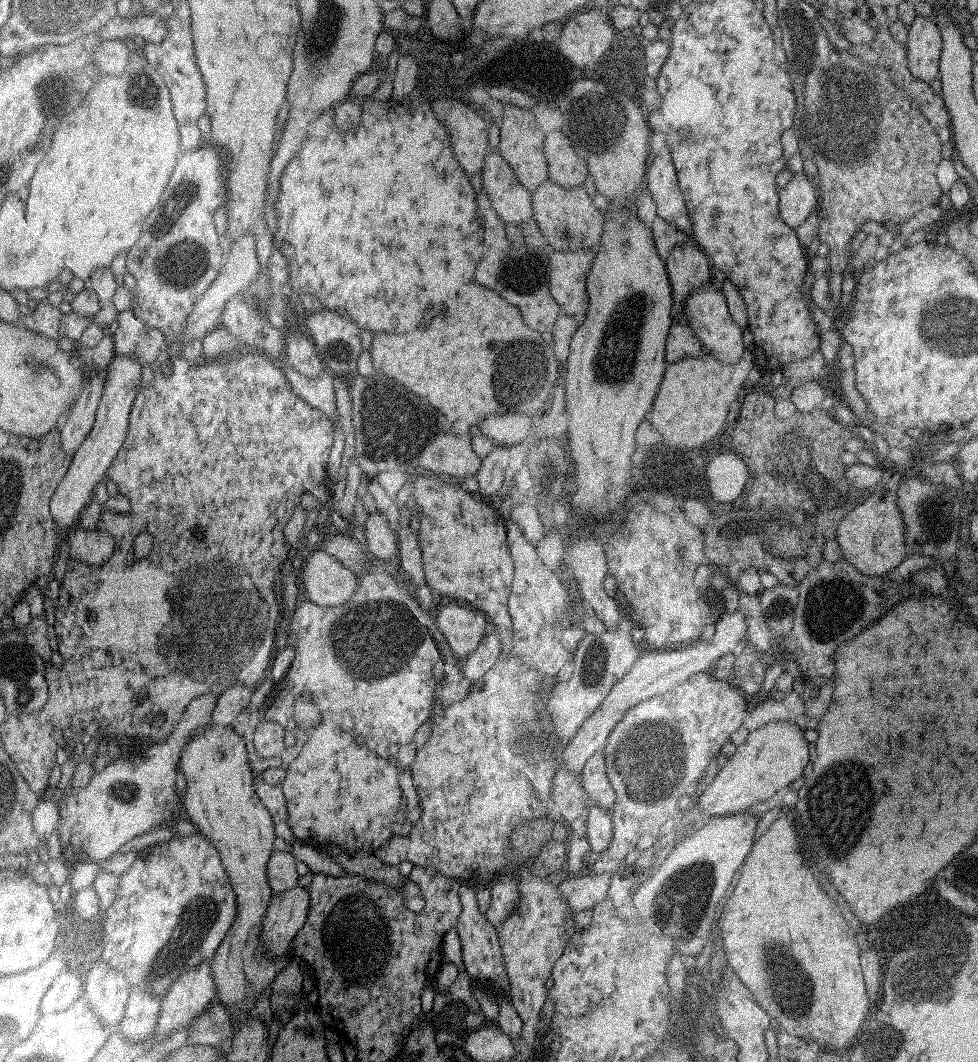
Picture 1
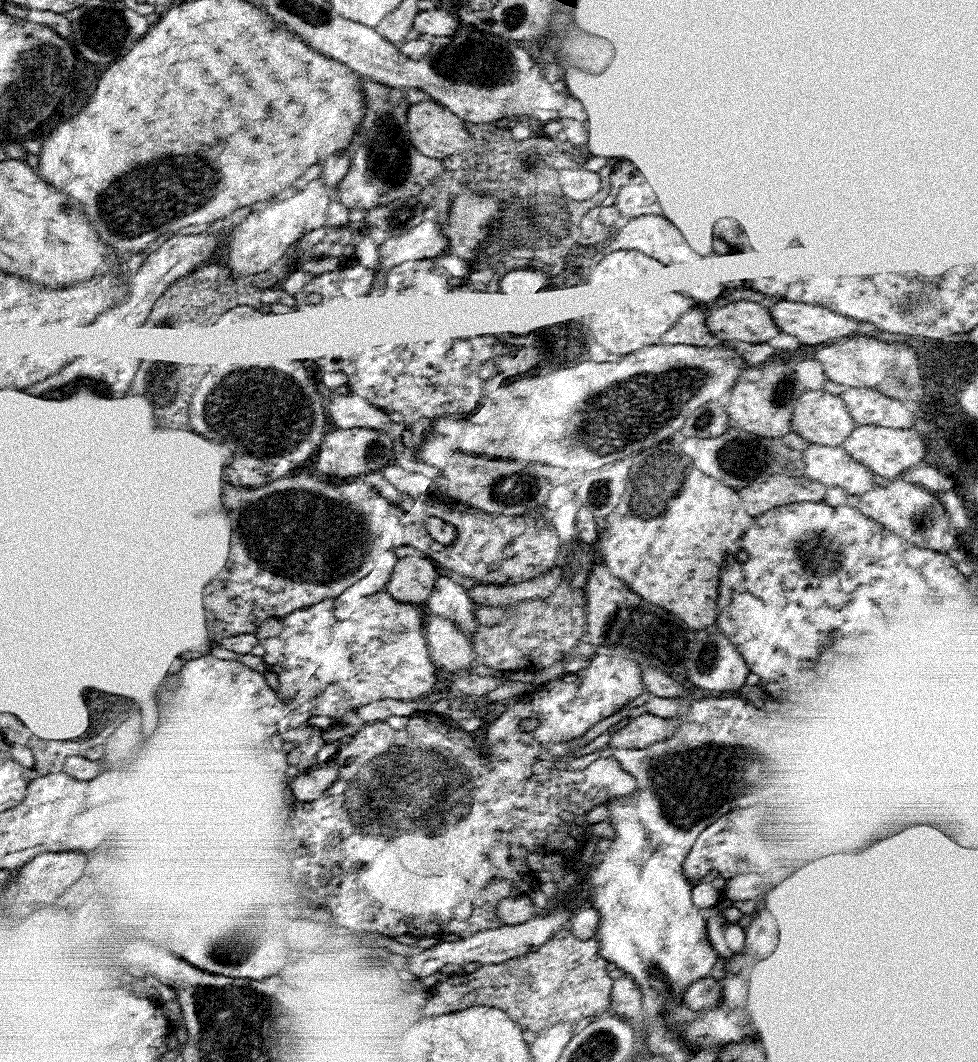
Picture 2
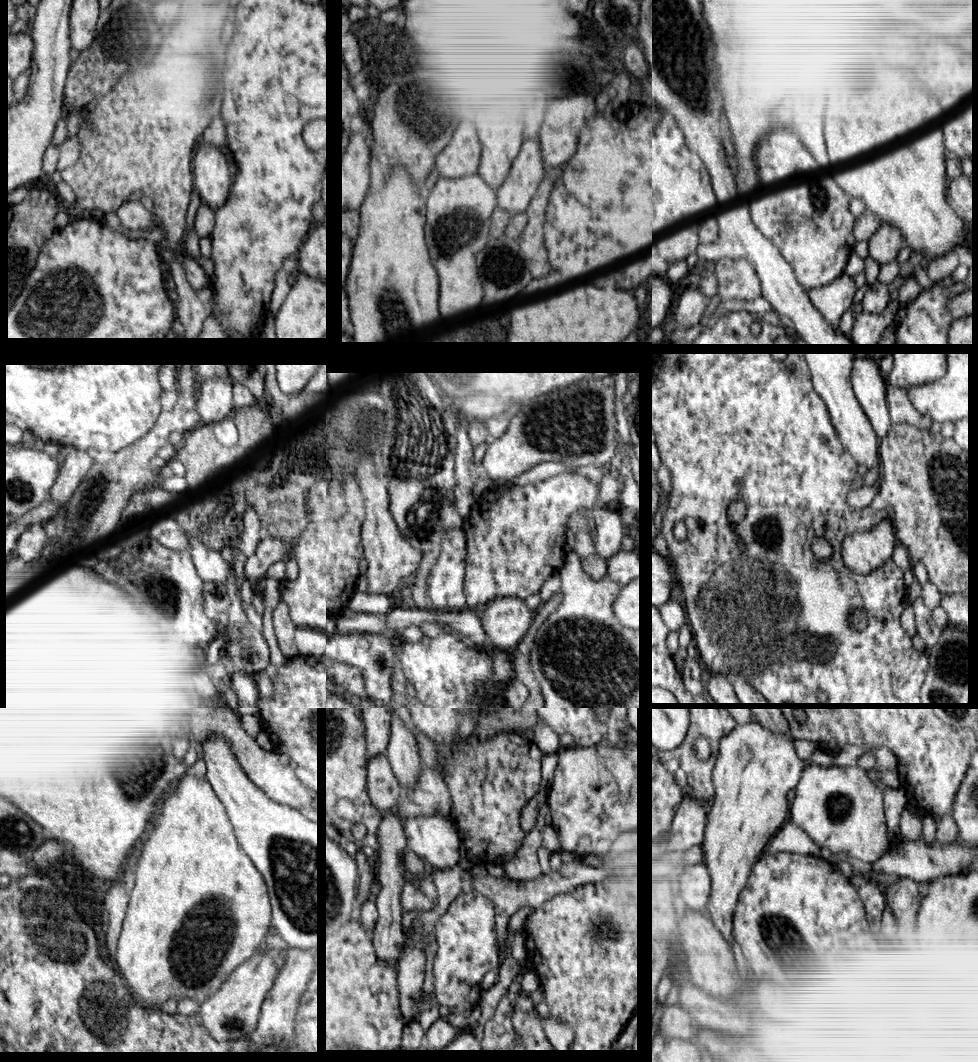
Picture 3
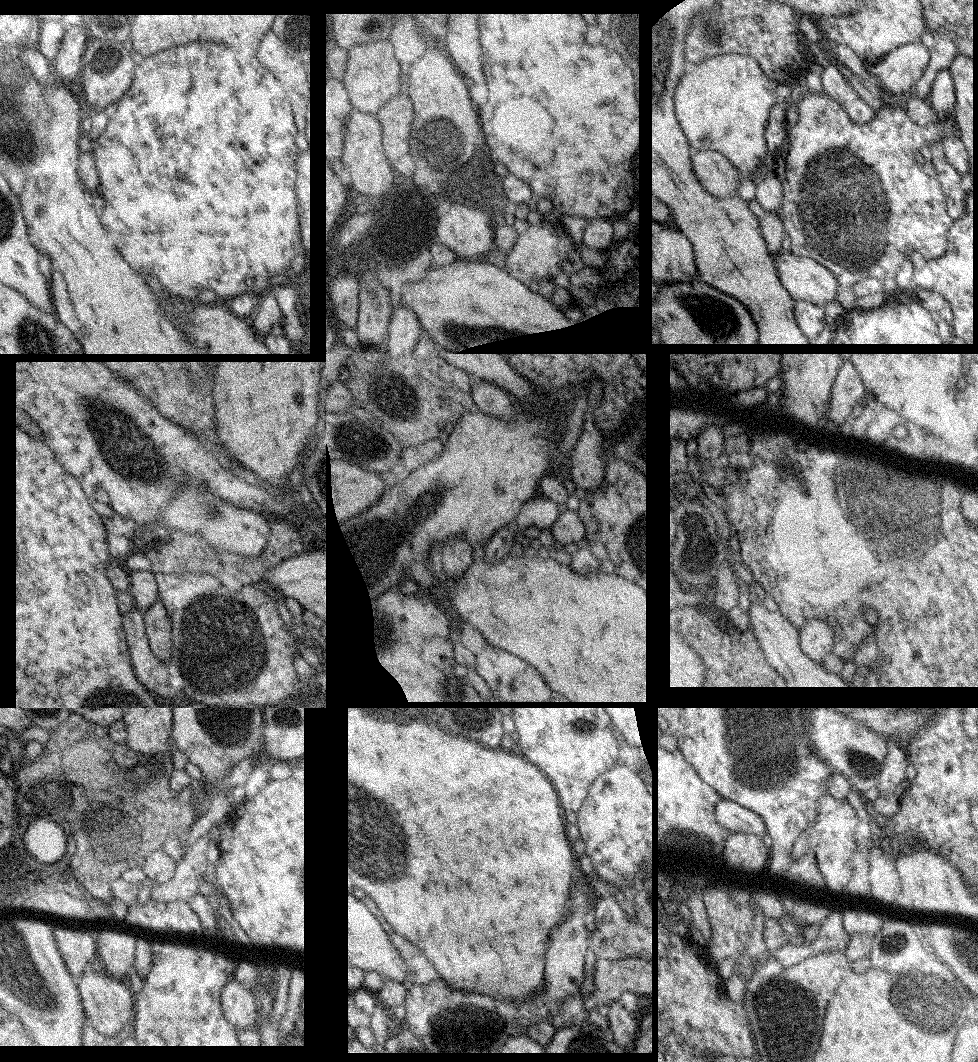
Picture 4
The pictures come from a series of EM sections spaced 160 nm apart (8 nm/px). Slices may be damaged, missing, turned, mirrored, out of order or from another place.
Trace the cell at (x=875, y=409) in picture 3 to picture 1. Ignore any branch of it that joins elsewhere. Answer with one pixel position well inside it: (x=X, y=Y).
(x=79, y=419)

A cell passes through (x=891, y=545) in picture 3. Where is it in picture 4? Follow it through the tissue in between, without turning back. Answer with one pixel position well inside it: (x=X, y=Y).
(x=815, y=639)

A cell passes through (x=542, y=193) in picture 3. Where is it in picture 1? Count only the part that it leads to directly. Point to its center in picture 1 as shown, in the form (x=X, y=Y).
(x=496, y=246)

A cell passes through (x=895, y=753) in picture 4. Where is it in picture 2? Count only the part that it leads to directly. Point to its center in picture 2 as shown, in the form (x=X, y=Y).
(x=344, y=412)

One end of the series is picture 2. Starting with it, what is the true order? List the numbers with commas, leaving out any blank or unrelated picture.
2, 4, 1, 3

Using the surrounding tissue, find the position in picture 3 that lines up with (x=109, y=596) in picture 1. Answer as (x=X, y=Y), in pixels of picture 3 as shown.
(x=843, y=594)

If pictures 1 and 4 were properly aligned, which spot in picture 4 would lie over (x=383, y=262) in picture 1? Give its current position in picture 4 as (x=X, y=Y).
(x=172, y=125)

